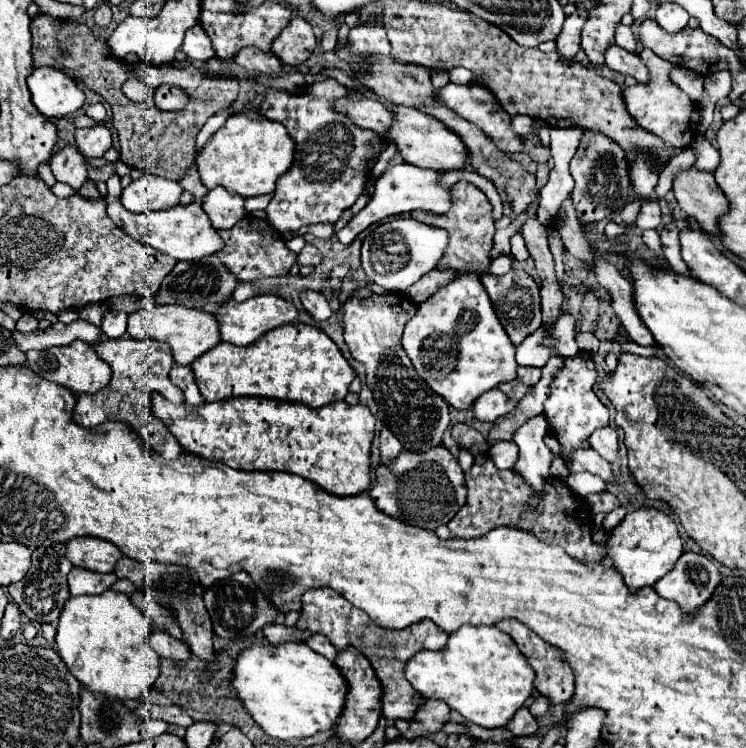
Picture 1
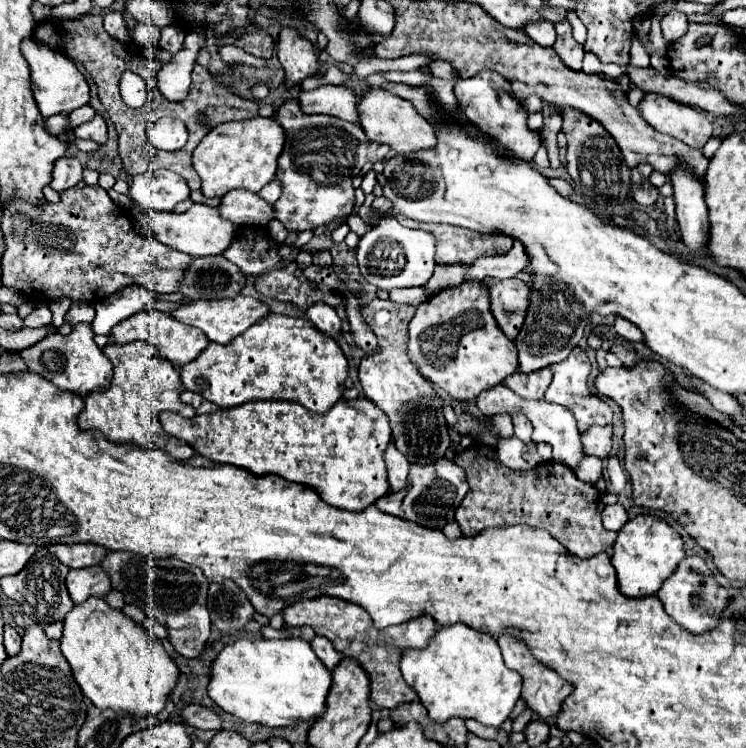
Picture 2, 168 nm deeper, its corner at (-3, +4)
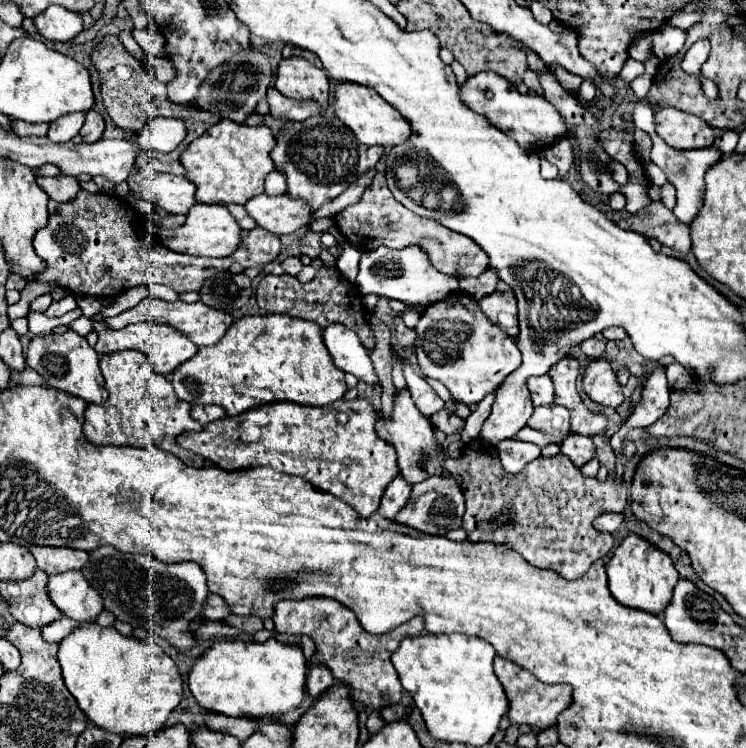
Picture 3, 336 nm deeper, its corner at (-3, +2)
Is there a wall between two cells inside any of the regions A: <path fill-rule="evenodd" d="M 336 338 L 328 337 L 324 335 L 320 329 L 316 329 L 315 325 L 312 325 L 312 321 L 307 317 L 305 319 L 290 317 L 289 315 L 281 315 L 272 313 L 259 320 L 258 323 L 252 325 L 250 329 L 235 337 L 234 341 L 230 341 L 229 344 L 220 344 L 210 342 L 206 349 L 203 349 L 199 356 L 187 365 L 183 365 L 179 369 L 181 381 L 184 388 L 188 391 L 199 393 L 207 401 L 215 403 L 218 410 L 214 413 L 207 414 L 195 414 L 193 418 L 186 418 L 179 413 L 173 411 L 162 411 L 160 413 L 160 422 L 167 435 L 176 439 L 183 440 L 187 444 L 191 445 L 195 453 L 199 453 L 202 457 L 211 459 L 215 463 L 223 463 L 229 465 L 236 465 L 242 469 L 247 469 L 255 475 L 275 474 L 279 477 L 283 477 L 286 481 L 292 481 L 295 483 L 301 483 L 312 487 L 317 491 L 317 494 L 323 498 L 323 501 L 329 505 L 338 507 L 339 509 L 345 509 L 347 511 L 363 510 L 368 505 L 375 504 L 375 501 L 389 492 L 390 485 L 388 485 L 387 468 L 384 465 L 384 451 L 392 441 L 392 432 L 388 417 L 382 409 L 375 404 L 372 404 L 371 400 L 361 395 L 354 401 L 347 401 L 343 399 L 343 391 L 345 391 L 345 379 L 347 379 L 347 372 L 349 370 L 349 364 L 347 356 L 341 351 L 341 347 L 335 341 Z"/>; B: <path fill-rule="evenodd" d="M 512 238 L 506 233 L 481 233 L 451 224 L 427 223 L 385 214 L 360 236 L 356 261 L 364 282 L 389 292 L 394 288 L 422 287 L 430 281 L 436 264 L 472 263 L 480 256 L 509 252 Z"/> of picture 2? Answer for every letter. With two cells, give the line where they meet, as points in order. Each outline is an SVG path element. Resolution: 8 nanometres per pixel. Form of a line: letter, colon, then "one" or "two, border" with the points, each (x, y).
A: two, border (342, 398), (325, 413), (313, 412), (294, 400), (284, 399), (251, 400), (218, 408)
B: two, border (396, 217), (403, 225), (410, 228), (427, 230), (435, 238), (434, 260), (436, 263)

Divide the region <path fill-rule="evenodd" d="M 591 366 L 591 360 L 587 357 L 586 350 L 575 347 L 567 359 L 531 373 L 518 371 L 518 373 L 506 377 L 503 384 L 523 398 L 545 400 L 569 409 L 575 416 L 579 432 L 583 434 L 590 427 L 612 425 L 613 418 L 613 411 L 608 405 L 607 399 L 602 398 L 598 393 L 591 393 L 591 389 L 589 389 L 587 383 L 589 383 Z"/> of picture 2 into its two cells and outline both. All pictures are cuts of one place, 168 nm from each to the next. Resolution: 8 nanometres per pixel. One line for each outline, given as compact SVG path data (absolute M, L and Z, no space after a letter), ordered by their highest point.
M575 347L567 359L550 365L552 381L544 393L545 401L562 405L573 413L581 434L589 430L590 427L612 425L613 411L608 405L607 399L602 398L598 393L591 393L587 384L592 370L591 366L591 360L587 357L586 350Z
M548 366L531 373L518 371L518 373L506 377L503 384L523 398L544 400L545 390L547 390L551 381L552 372L550 366Z

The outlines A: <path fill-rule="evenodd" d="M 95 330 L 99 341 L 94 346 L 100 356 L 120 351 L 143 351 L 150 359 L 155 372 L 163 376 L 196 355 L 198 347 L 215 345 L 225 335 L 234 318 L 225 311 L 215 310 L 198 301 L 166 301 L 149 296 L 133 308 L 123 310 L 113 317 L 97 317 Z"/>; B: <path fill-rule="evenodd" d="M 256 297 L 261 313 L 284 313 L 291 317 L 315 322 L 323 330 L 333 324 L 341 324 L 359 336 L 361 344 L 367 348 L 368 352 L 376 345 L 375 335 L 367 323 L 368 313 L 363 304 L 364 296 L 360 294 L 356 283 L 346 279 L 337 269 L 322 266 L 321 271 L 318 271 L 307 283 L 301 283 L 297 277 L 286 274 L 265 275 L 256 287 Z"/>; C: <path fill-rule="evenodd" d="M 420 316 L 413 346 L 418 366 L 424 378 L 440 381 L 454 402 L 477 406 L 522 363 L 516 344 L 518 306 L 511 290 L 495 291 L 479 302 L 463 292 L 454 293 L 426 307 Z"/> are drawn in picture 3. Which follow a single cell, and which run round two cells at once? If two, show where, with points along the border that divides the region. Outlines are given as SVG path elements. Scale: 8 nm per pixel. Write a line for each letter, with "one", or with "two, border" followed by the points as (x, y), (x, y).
A: two, border (104, 318), (102, 323), (109, 329), (139, 321), (167, 324), (198, 346)
B: one
C: two, border (478, 302), (480, 310), (492, 322), (509, 336), (515, 338)

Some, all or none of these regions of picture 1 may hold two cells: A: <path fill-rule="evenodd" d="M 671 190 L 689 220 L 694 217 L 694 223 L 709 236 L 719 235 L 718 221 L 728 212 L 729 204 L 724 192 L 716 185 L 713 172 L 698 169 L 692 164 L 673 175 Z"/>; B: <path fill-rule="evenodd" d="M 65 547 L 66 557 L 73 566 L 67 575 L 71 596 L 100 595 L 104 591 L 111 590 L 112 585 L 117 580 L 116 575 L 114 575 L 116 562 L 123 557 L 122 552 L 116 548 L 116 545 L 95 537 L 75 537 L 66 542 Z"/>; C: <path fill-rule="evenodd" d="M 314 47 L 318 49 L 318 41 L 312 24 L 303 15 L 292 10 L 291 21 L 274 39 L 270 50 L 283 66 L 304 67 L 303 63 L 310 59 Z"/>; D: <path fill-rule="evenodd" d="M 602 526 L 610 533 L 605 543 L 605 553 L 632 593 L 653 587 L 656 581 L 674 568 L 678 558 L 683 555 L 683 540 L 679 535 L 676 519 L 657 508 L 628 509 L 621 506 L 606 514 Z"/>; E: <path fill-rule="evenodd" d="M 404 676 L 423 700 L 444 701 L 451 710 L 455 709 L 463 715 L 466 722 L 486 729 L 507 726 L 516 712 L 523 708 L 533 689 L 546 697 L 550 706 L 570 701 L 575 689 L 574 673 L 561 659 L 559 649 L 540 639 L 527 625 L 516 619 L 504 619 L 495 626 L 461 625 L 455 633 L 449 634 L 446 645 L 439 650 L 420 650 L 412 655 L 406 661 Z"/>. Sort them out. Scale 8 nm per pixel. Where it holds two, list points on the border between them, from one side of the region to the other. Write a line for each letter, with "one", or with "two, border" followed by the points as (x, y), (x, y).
A: one
B: two, border (73, 567), (79, 566), (97, 572), (113, 572)
C: one
D: two, border (630, 509), (621, 521), (608, 531)
E: two, border (494, 626), (509, 636), (533, 671), (532, 683), (535, 688)

